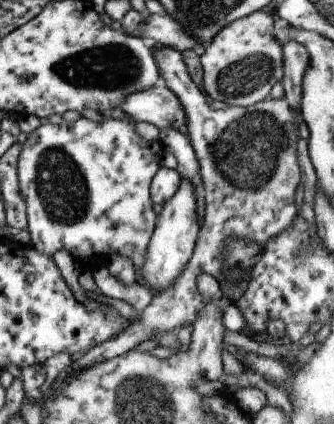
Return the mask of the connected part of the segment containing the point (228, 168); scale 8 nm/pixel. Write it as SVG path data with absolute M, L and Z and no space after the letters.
M163 45L157 48L150 47L150 50L153 59L156 61L159 75L163 78L167 89L170 89L175 94L179 105L183 107L183 113L185 113L187 137L193 148L195 159L197 159L199 164L198 170L201 176L201 183L203 184L203 219L201 219L201 227L197 232L192 256L185 264L185 267L183 267L179 277L171 283L171 287L167 287L164 292L152 296L149 305L143 311L140 311L138 318L129 323L127 329L123 329L121 333L117 333L117 335L105 339L103 343L88 349L82 357L73 362L73 369L85 369L87 365L91 367L91 365L95 365L99 361L107 361L111 357L117 357L117 355L131 350L139 343L151 339L157 333L173 333L180 327L183 327L183 325L193 323L195 317L197 317L197 311L203 306L203 299L195 286L196 277L200 273L212 275L218 283L225 301L224 305L221 306L221 323L223 323L223 327L229 331L244 331L244 319L233 303L241 297L248 279L245 282L239 279L237 283L225 279L225 271L223 271L225 269L225 263L223 263L225 243L229 239L245 237L245 239L251 239L263 245L269 237L275 237L281 231L285 231L291 225L296 213L295 189L299 185L299 175L301 173L297 166L297 153L295 153L297 135L295 135L293 124L293 111L285 102L285 98L271 99L267 95L265 99L255 103L255 105L248 105L247 107L228 106L225 109L213 111L205 104L203 95L190 80L181 52L171 49L171 47L163 47Z

